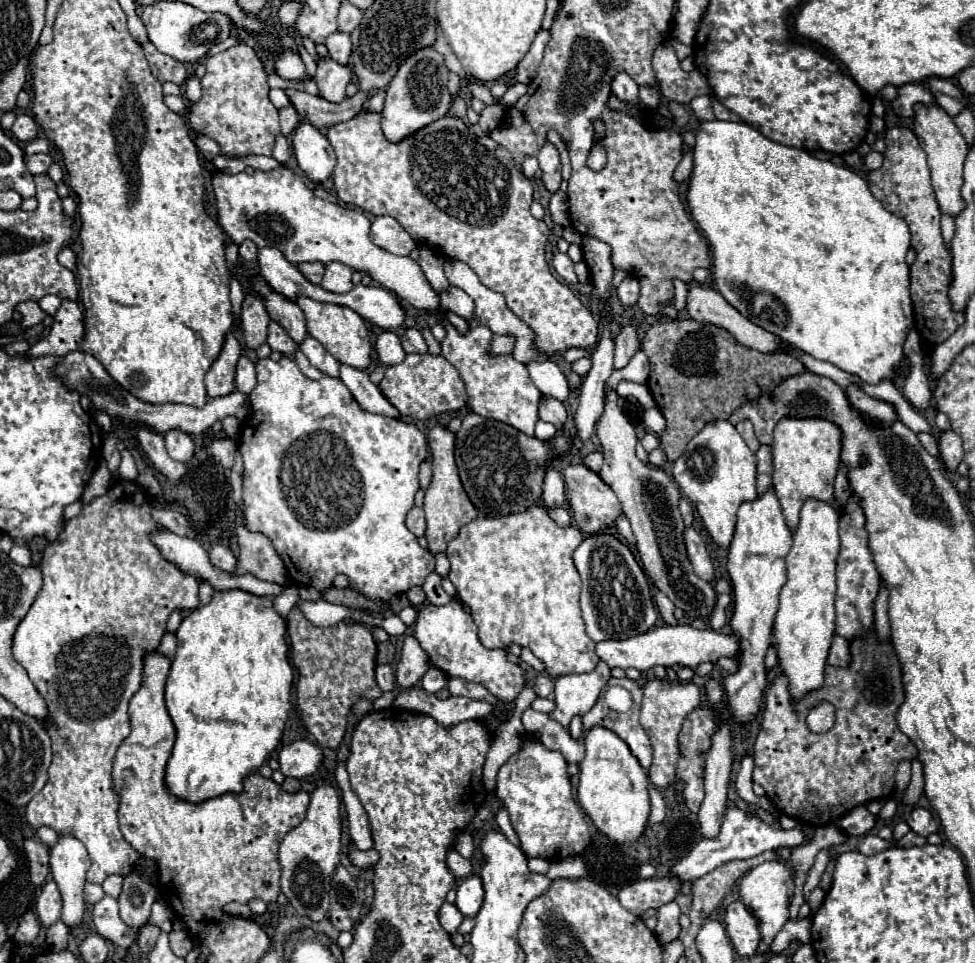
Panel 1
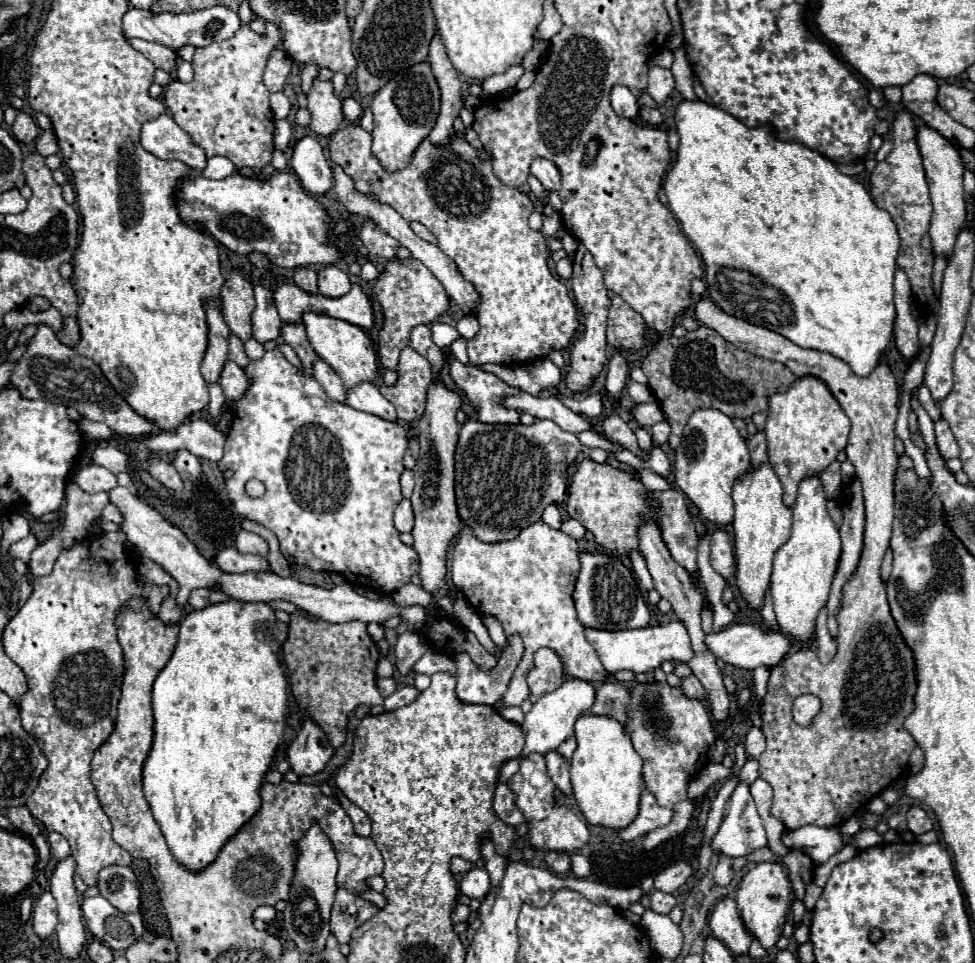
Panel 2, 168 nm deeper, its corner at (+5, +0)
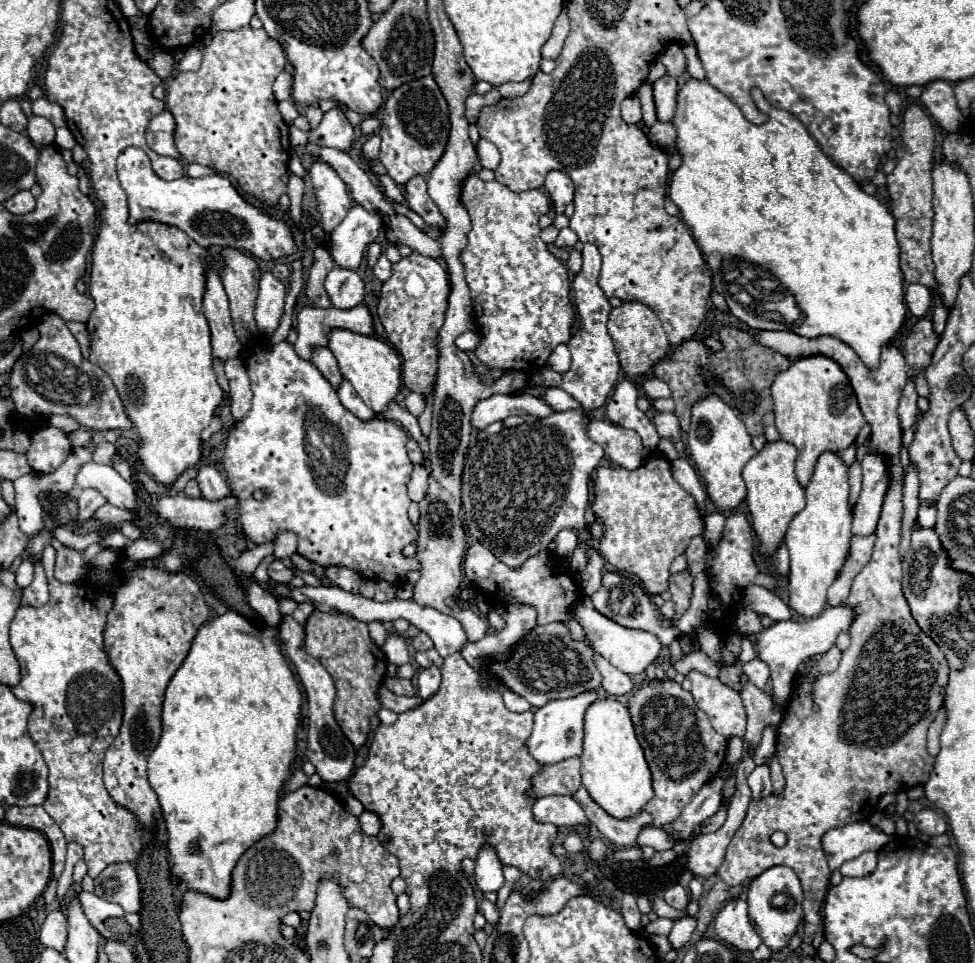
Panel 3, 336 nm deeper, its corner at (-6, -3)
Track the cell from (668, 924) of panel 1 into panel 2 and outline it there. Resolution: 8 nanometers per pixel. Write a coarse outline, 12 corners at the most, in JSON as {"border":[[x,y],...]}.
{"border":[[662,891],[652,893],[650,909],[668,915],[676,899]]}

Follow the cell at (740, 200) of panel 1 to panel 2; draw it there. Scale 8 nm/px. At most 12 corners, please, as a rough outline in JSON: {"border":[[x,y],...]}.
{"border":[[676,109],[668,207],[728,315],[866,377],[900,247],[768,125]]}

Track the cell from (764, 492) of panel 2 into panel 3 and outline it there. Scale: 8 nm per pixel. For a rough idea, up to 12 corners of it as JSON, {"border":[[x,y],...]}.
{"border":[[767,442],[743,468],[761,554],[803,510],[797,448]]}

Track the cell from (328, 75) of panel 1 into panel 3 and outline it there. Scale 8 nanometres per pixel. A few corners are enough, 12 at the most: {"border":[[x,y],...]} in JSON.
{"border":[[329,110],[309,134],[291,134],[291,146],[315,142],[349,150],[355,132],[341,110]]}

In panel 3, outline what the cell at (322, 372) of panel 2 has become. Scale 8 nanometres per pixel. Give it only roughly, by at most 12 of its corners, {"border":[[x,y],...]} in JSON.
{"border":[[349,380],[339,386],[341,404],[359,420],[375,418]]}

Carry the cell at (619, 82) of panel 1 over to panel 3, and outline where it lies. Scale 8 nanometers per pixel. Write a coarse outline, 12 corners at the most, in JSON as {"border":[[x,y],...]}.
{"border":[[637,96],[621,104],[627,124],[641,124],[641,104]]}

